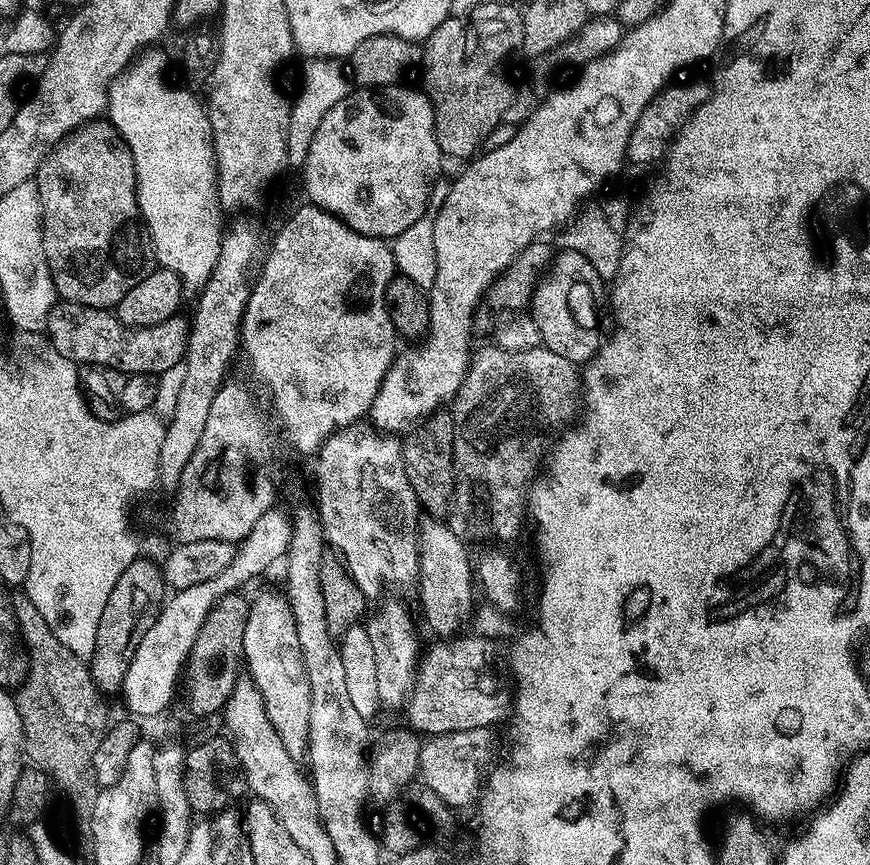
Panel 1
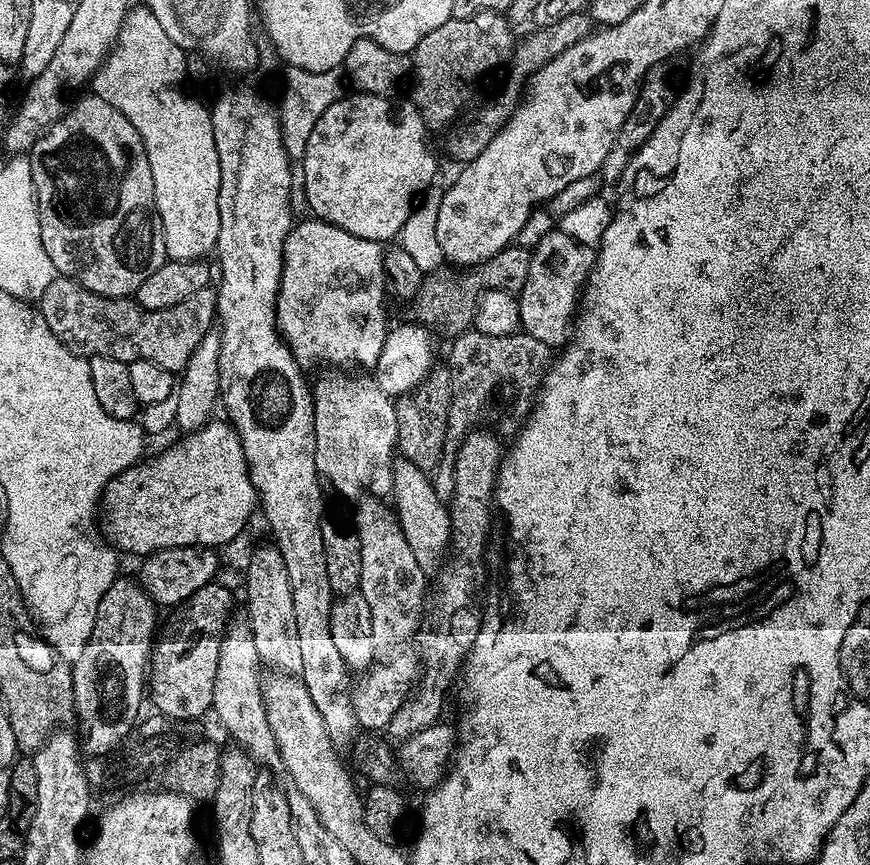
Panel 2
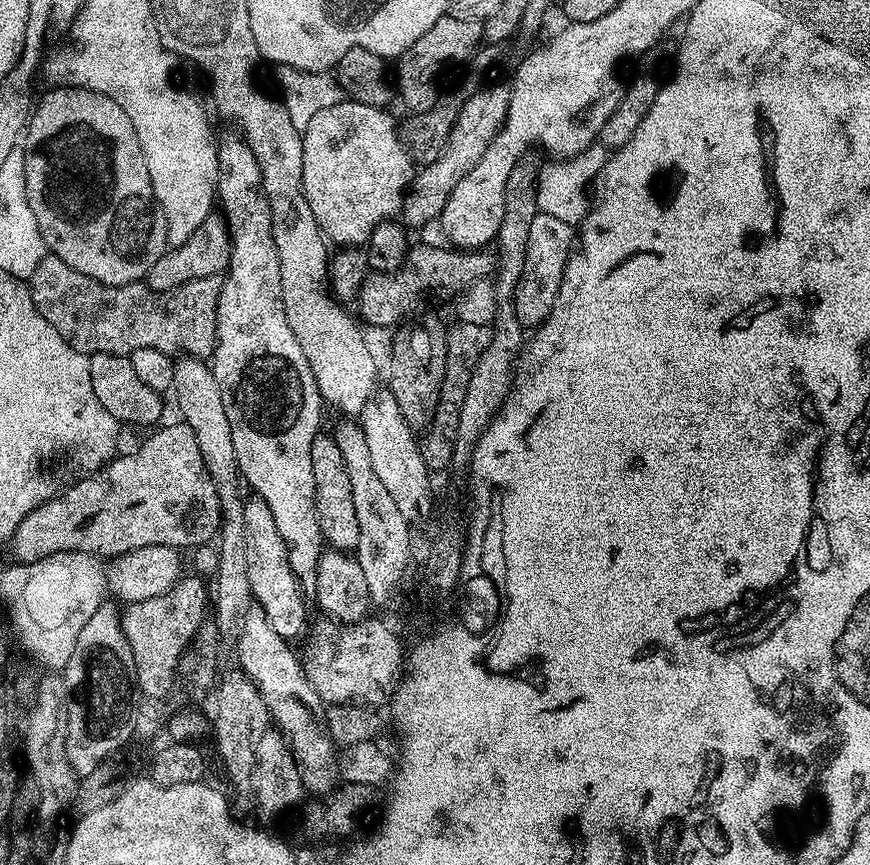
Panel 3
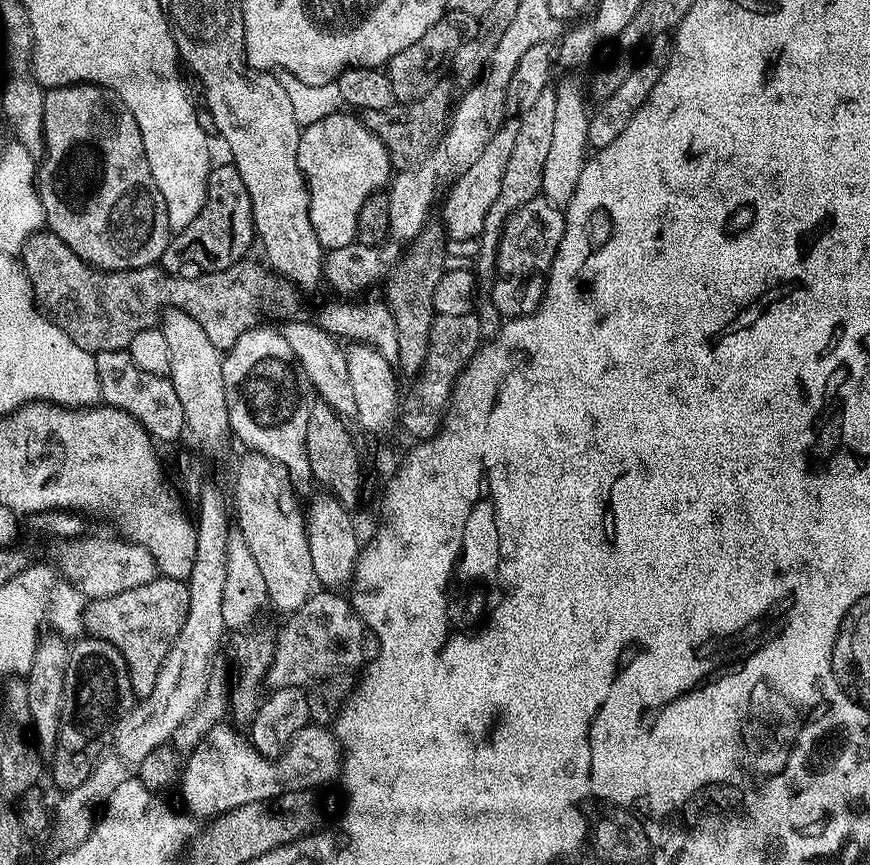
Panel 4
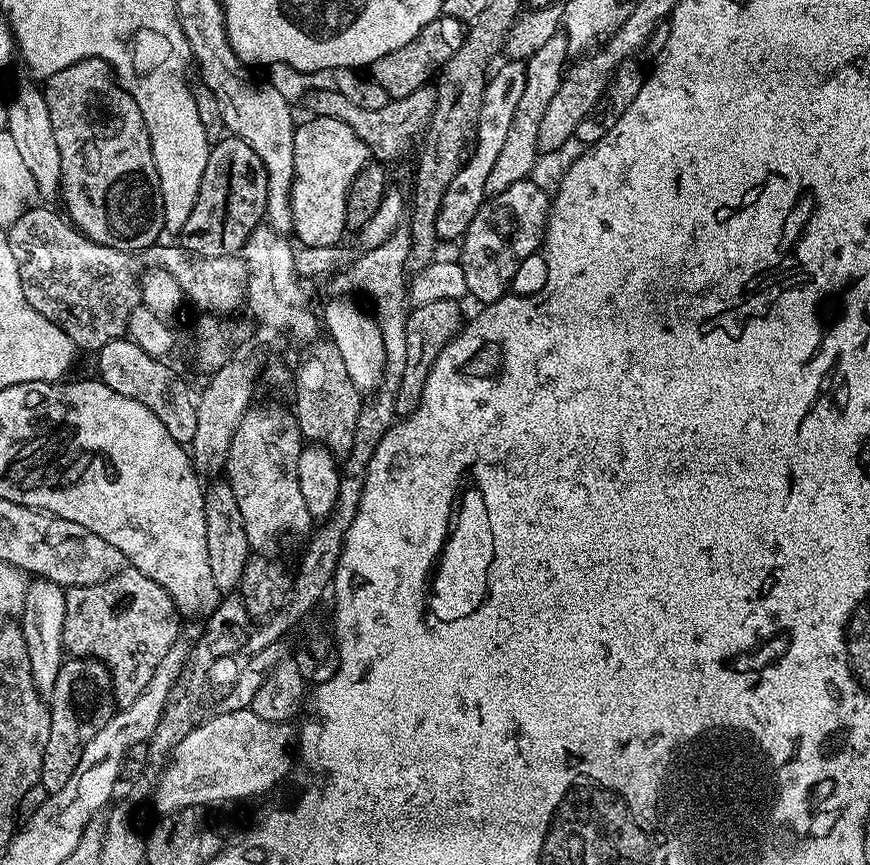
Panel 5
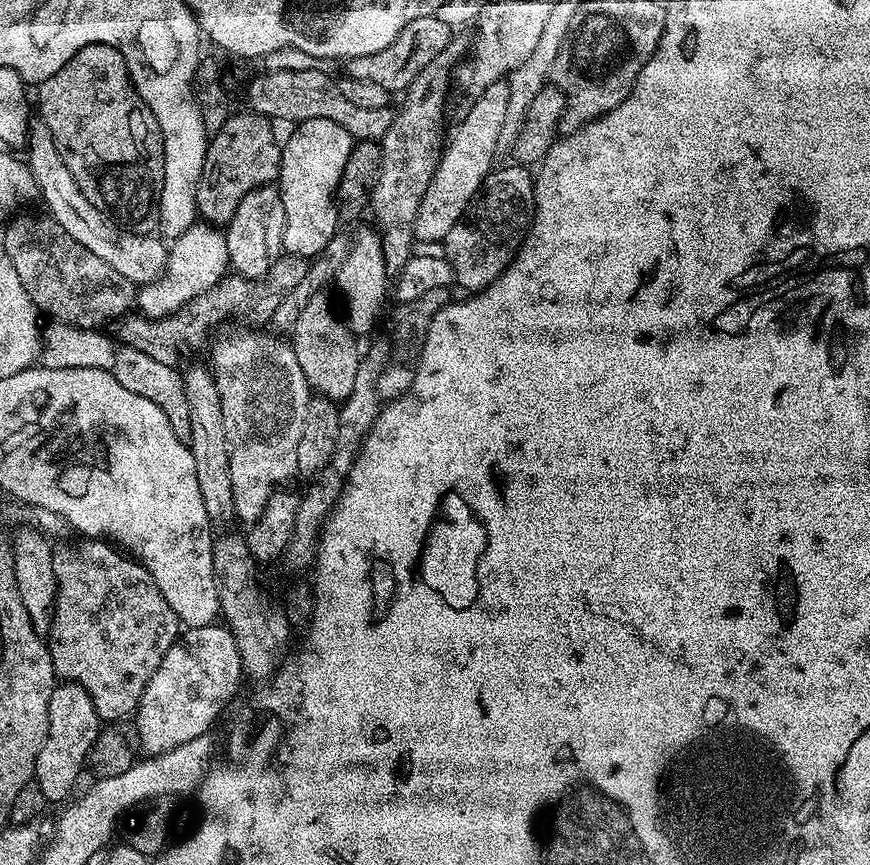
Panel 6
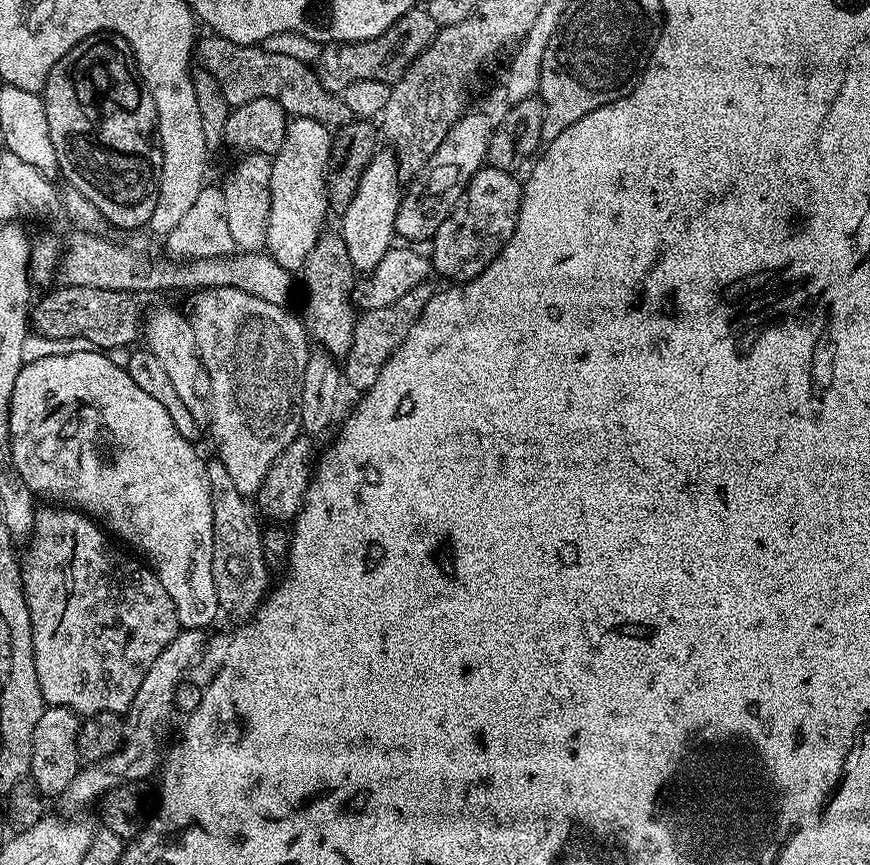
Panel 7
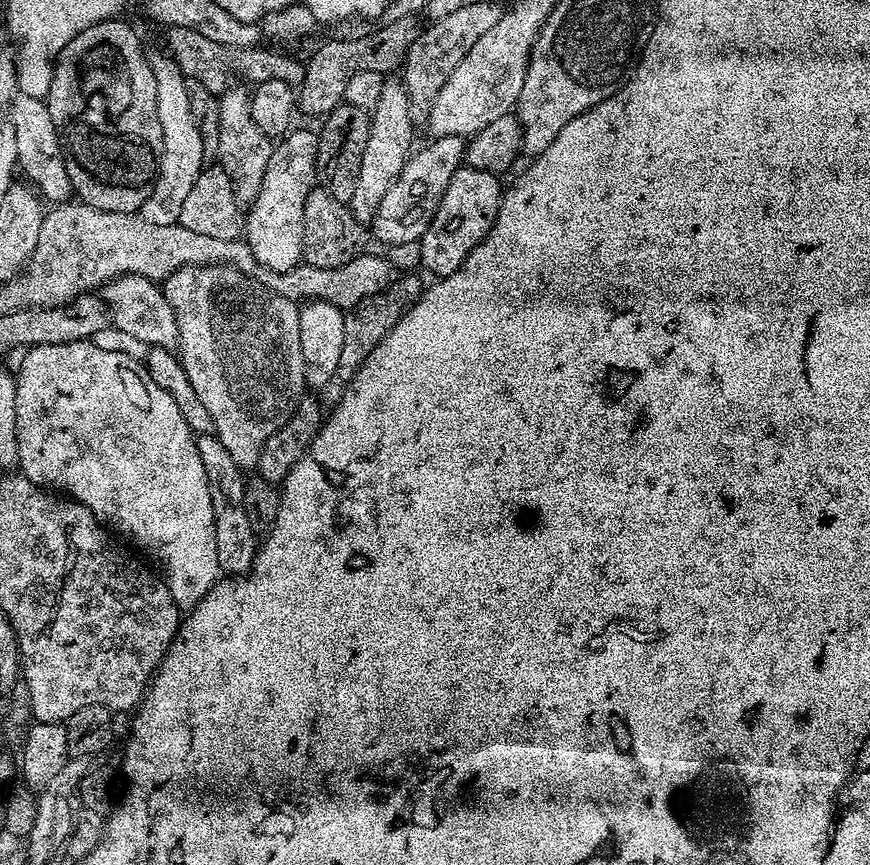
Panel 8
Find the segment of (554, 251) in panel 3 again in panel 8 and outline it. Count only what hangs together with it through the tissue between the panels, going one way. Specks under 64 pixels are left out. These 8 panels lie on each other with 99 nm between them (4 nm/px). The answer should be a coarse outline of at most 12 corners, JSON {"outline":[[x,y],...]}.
{"outline":[[462,166],[420,235],[420,264],[454,274],[488,237],[501,177]]}

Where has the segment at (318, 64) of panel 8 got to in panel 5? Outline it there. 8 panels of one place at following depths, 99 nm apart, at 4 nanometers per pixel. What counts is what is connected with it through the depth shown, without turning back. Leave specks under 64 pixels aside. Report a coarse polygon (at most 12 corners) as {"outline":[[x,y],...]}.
{"outline":[[441,14],[370,75],[393,100],[425,87],[464,41]]}

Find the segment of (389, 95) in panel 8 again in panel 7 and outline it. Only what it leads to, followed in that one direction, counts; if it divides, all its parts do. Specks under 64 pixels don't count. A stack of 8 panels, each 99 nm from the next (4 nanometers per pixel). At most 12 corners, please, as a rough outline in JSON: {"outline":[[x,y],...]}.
{"outline":[[376,151],[338,225],[357,273],[393,247],[402,177]]}

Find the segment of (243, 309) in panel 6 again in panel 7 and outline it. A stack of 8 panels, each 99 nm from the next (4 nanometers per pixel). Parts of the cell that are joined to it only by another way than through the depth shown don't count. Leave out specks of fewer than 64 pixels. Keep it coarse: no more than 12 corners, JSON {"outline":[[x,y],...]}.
{"outline":[[64,286],[35,301],[30,324],[100,350],[142,336],[139,295]]}

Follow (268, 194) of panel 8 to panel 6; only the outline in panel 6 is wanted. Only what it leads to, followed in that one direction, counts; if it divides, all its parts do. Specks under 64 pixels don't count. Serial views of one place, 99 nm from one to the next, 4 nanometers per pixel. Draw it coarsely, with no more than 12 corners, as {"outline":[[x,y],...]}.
{"outline":[[301,120],[280,149],[284,252],[319,257],[338,231],[351,134]]}

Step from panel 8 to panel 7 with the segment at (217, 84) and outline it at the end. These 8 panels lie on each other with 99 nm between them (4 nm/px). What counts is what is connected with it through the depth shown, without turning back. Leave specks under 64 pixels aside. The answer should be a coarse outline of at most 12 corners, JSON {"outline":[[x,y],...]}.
{"outline":[[215,34],[194,49],[230,106],[274,98],[289,117],[353,119],[313,65]]}

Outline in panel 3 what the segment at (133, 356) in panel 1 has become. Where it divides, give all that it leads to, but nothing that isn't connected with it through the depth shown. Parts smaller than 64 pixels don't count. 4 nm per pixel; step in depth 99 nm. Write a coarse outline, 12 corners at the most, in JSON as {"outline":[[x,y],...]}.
{"outline":[[48,254],[28,285],[79,353],[206,360],[221,275],[112,287]]}

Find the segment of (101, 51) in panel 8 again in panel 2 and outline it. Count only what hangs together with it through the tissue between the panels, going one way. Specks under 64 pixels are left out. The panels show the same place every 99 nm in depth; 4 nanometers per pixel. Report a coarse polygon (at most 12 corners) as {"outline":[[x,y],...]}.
{"outline":[[82,97],[30,153],[57,273],[135,297],[166,263],[138,130]]}

